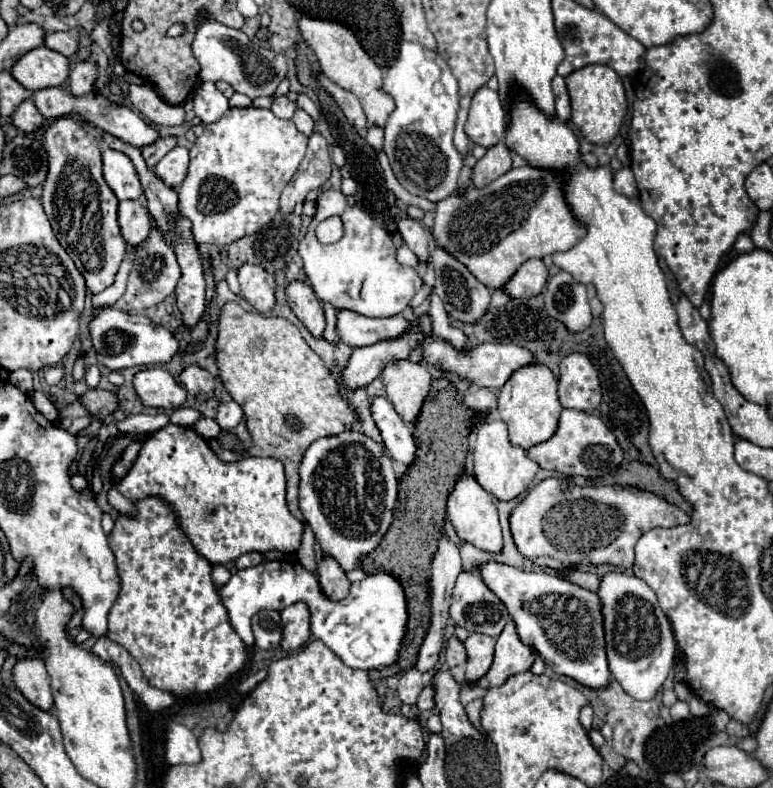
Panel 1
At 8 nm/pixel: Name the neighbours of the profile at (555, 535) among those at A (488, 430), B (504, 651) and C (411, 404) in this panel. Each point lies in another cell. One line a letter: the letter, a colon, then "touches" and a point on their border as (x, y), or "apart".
A: touches (525, 492)
B: apart
C: apart

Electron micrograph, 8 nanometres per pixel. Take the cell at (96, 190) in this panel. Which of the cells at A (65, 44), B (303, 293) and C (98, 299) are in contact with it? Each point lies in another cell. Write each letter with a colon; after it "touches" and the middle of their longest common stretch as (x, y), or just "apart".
A: apart
B: apart
C: touches (115, 276)

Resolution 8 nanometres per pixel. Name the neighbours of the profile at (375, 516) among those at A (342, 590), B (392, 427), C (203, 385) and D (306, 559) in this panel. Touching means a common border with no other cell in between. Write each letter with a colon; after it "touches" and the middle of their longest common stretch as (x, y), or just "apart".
A: touches (336, 562)
B: touches (387, 452)
C: apart
D: touches (312, 532)

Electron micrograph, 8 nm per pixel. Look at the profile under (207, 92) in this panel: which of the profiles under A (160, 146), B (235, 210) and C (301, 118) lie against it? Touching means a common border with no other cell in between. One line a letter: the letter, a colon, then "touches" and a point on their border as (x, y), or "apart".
A: apart
B: touches (218, 119)
C: apart

